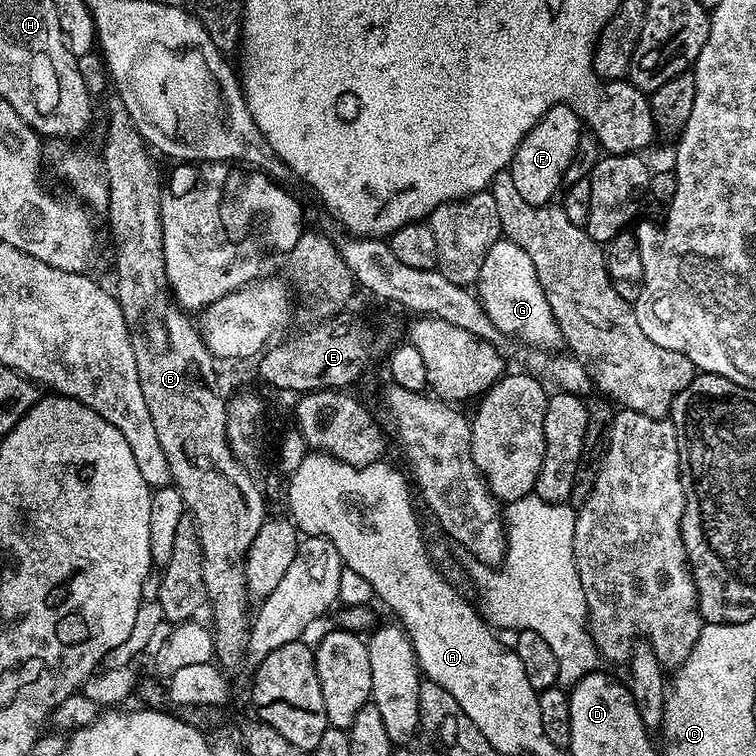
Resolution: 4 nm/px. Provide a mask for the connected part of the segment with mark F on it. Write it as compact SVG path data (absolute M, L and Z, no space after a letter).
M559 104L543 113L540 121L526 134L526 138L522 138L512 159L510 171L518 194L522 194L522 199L530 202L530 206L542 208L551 205L555 196L557 199L562 188L563 174L574 156L581 133L580 113L570 106Z

